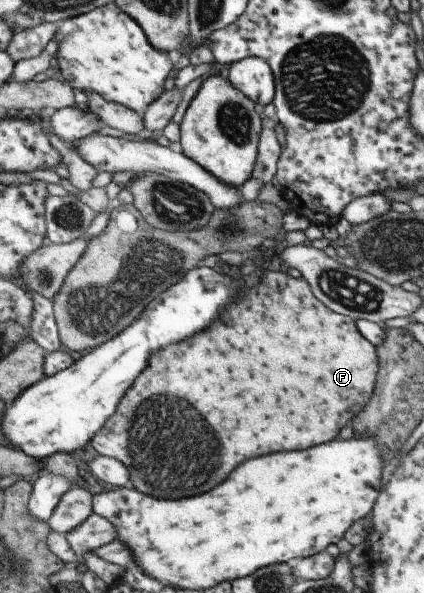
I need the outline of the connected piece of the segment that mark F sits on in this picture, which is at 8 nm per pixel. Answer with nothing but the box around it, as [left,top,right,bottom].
[91,265,382,499]

